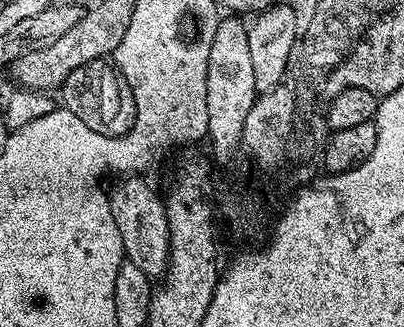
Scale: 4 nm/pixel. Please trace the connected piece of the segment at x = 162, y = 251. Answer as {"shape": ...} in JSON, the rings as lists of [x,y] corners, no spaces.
{"shape":[[[130,177],[122,181],[113,190],[109,190],[110,206],[112,207],[112,219],[116,219],[116,231],[120,231],[122,251],[125,260],[131,261],[140,271],[146,273],[147,278],[158,279],[165,274],[166,263],[170,259],[170,236],[168,235],[168,221],[166,219],[166,207],[163,198],[146,181],[138,177]]]}

